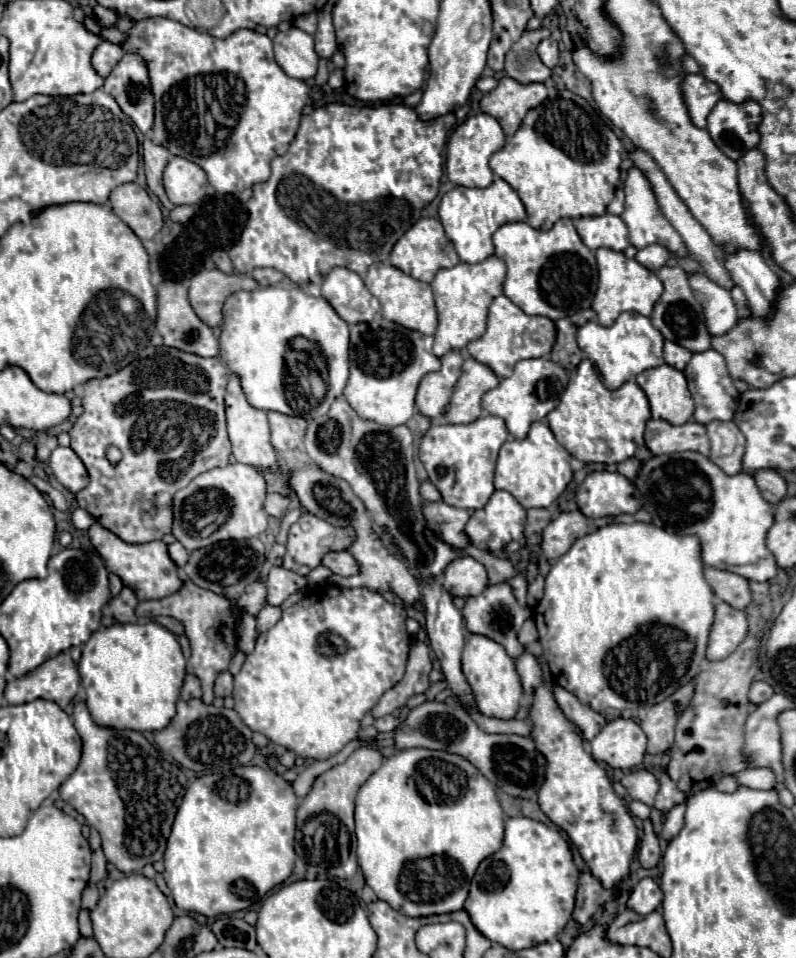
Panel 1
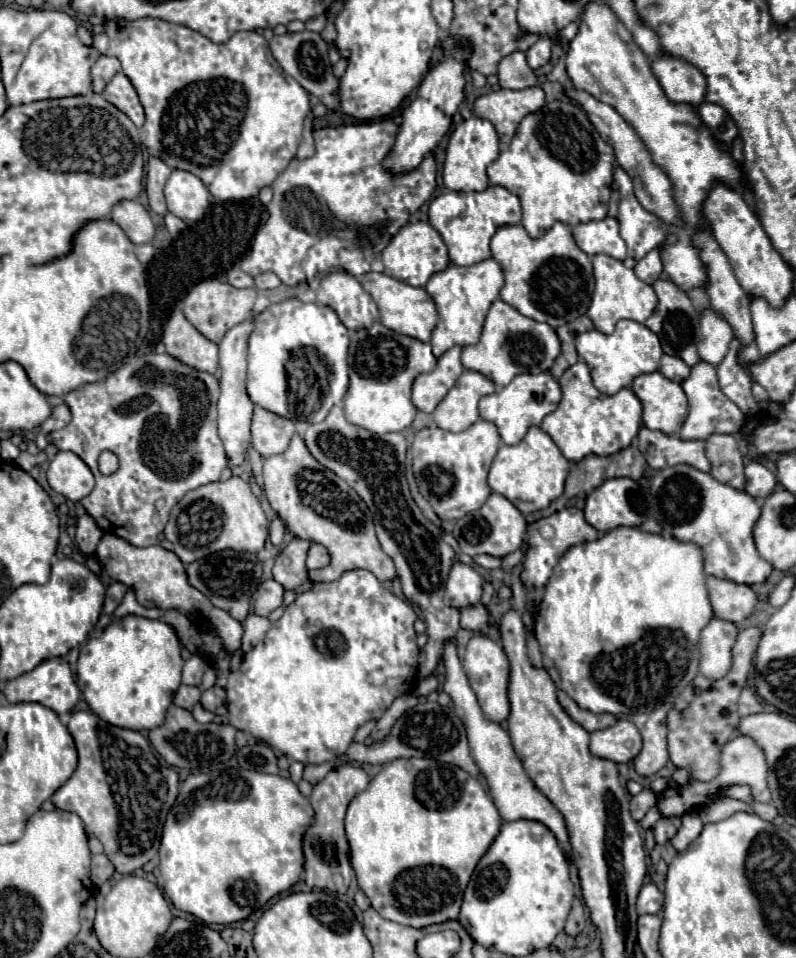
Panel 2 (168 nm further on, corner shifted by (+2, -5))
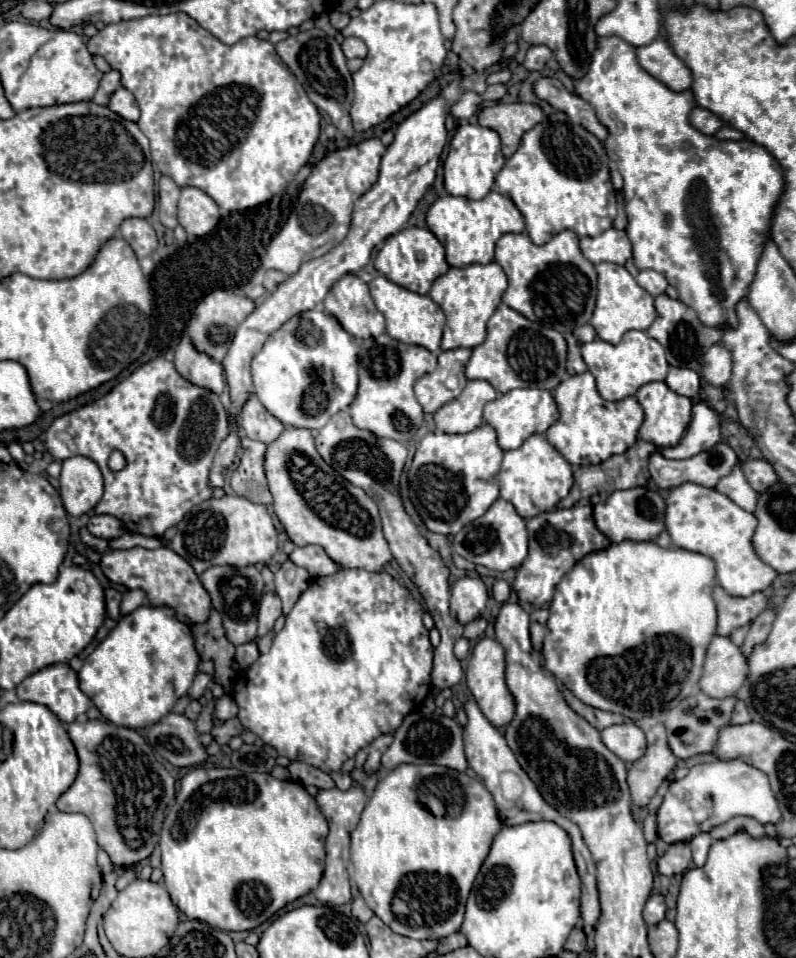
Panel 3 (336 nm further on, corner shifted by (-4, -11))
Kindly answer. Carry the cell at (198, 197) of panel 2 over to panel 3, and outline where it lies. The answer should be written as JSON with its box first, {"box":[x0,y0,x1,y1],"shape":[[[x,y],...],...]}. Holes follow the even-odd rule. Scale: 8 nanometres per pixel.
{"box":[178,187,220,237],"shape":[[[182,187],[178,201],[178,221],[188,235],[204,237],[220,221],[220,209],[214,199],[196,187]]]}

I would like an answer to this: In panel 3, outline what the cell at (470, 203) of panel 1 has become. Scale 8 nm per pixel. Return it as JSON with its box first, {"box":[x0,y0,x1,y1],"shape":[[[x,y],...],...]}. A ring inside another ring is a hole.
{"box":[426,191,524,267],"shape":[[[490,191],[480,201],[454,195],[438,197],[426,213],[426,225],[444,245],[448,265],[464,267],[470,263],[490,263],[494,259],[494,245],[502,235],[524,231],[524,217],[508,197]]]}

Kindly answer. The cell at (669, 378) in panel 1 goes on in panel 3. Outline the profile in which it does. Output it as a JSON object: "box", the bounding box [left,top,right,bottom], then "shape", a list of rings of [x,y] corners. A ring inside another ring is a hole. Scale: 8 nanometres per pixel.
{"box":[636,381,692,449],"shape":[[[652,381],[652,383],[642,385],[636,393],[636,399],[644,409],[644,423],[638,431],[640,439],[650,441],[660,449],[678,445],[678,441],[680,441],[682,433],[686,431],[690,417],[692,417],[692,401],[688,397],[682,397],[682,395],[674,393],[672,389],[668,389],[668,385],[662,381]]]}

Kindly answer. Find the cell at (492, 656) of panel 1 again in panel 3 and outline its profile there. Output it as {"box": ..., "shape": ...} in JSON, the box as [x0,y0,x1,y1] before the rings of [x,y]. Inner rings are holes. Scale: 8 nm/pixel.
{"box":[466,637,514,727],"shape":[[[484,637],[476,643],[472,657],[470,657],[470,663],[468,663],[468,669],[466,669],[466,683],[468,683],[472,697],[476,699],[478,707],[480,707],[480,711],[494,727],[504,727],[510,723],[510,719],[514,717],[514,697],[510,695],[510,691],[506,687],[504,649],[498,641]]]}

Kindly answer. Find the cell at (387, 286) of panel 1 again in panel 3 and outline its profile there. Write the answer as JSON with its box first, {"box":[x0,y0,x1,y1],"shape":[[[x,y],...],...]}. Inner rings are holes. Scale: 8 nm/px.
{"box":[370,275,446,351],"shape":[[[378,275],[370,281],[370,295],[376,303],[376,309],[386,317],[386,331],[392,339],[398,339],[400,343],[408,343],[408,345],[420,345],[426,347],[428,351],[440,349],[440,339],[446,319],[442,309],[428,295],[412,293],[388,281],[384,275]]]}

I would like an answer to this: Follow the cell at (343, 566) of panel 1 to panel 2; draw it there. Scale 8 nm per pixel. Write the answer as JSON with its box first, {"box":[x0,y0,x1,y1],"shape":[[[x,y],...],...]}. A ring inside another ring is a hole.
{"box":[306,543,330,569],"shape":[[[314,543],[314,545],[310,547],[310,551],[308,551],[308,561],[306,561],[308,569],[320,569],[320,567],[328,565],[328,561],[330,561],[328,549],[324,549],[324,545]]]}

